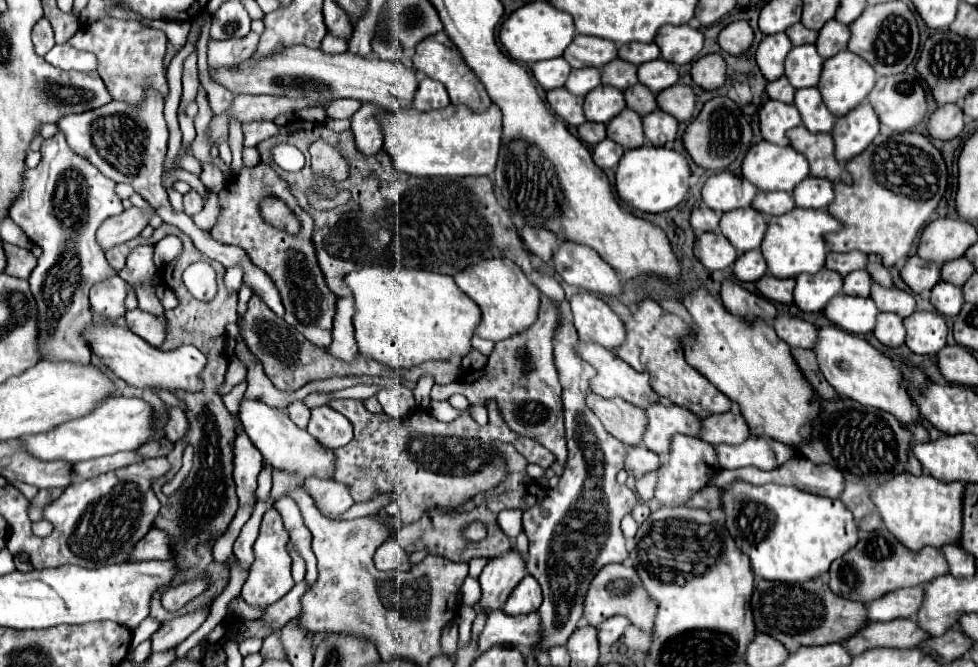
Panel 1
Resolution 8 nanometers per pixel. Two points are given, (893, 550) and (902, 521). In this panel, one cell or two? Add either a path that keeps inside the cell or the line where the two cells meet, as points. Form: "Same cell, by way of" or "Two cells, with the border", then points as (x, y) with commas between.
Two cells, with the border (884, 526), (905, 547), (913, 551), (921, 551), (923, 547), (928, 546), (940, 548)

